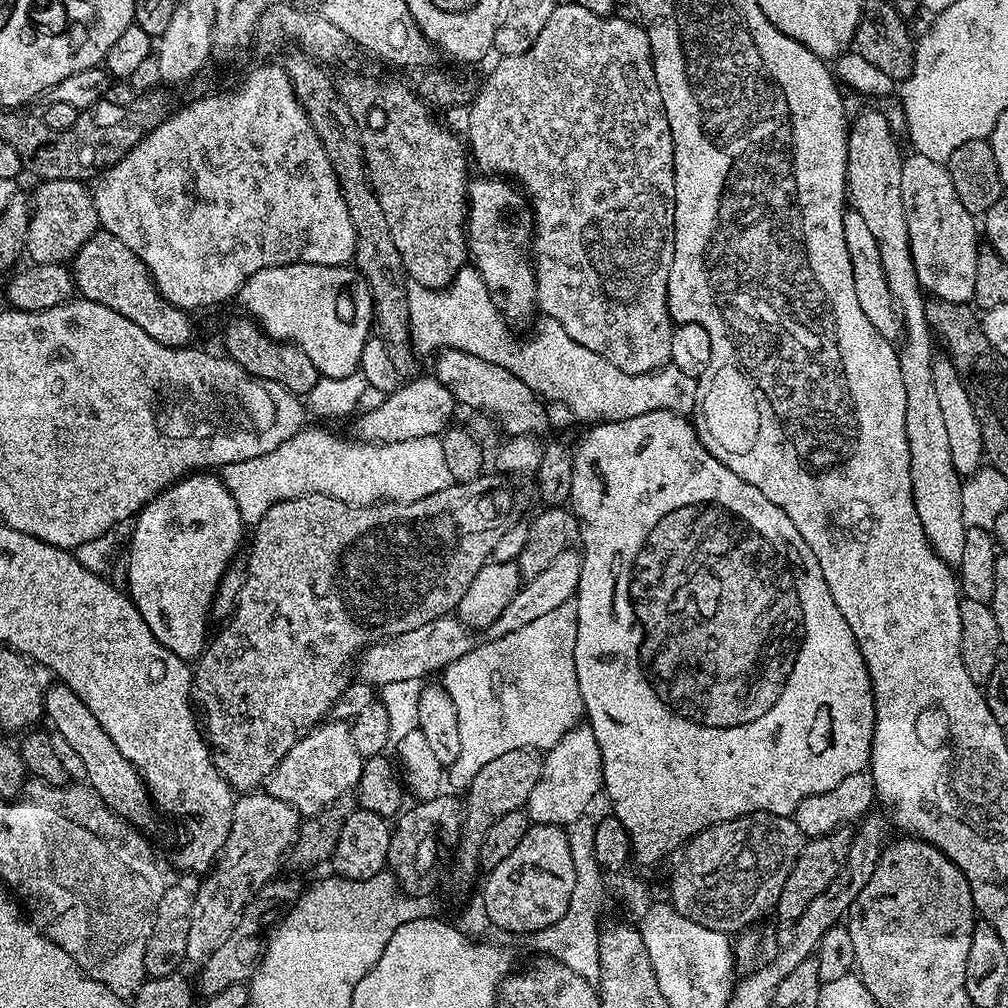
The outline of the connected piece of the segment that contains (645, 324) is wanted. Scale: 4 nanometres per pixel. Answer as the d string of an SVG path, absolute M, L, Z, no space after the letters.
M560 2L550 14L546 26L542 26L542 34L538 34L538 38L534 38L534 46L530 46L530 50L526 50L526 54L505 56L499 62L501 64L489 74L488 81L485 82L484 80L479 85L479 92L467 109L466 135L468 135L468 140L466 136L466 144L470 149L470 156L475 167L477 164L481 168L479 170L481 173L495 174L500 178L511 178L526 193L531 207L534 209L534 235L530 241L530 256L534 261L536 273L536 303L539 311L541 313L544 311L543 315L547 319L558 322L562 326L562 330L566 330L566 334L570 334L570 338L574 338L574 342L578 342L578 346L586 346L586 350L594 350L594 354L602 354L606 358L606 362L614 362L614 366L618 366L618 370L626 370L626 374L656 372L659 368L665 367L672 359L670 342L672 341L674 321L668 312L668 279L670 278L670 262L674 262L674 142L670 134L670 122L666 122L666 114L662 106L662 94L658 90L658 82L654 74L652 51L650 50L647 32L639 23L631 24L630 21L623 20L619 14L599 16L598 14L590 14L590 10L586 10L586 6L582 6L579 2L572 2L572 4Z

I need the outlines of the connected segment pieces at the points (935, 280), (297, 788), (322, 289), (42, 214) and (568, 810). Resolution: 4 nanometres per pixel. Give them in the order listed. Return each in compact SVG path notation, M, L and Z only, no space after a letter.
M909 155L902 166L902 206L906 210L910 254L920 287L937 300L955 304L975 301L974 277L978 274L978 258L982 251L981 245L976 245L978 220L973 212L962 206L962 202L958 202L958 190L954 190L954 182L950 178L947 167L934 162L934 158Z
M345 721L321 722L310 732L305 732L299 742L290 746L286 758L278 762L266 781L266 791L280 798L301 817L318 816L345 794L351 793L363 772L365 757L358 754L354 746L351 727Z
M283 264L258 270L240 287L238 301L245 313L264 333L276 340L298 346L310 357L321 376L346 378L357 375L362 346L370 338L370 324L360 320L351 324L340 316L373 311L368 283L352 266L318 266L317 264Z
M45 180L39 187L32 204L27 255L32 255L32 264L67 265L76 259L78 250L82 250L84 243L101 227L92 193L79 180Z
M587 726L572 728L560 741L547 749L542 756L544 765L538 782L534 782L526 805L529 821L542 825L567 827L580 820L590 809L592 800L601 793L604 782L602 774L602 750L598 750L598 738Z

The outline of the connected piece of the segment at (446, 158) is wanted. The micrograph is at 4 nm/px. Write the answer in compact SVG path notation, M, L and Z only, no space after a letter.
M352 80L343 85L342 95L360 131L368 180L386 216L386 226L390 226L390 238L394 238L394 246L398 246L407 279L427 288L448 287L470 260L466 235L470 160L461 137L459 140L456 137L459 135L441 121L440 125L432 117L433 109L409 85L407 88L396 80Z

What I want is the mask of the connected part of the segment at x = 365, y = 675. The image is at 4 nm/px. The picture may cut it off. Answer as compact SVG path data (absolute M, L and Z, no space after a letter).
M455 615L440 616L437 620L426 622L426 626L418 626L418 630L410 630L406 634L398 634L370 648L365 648L359 657L359 679L365 684L408 684L411 680L420 680L431 672L443 673L458 658L462 658L474 647L473 629L463 624Z

